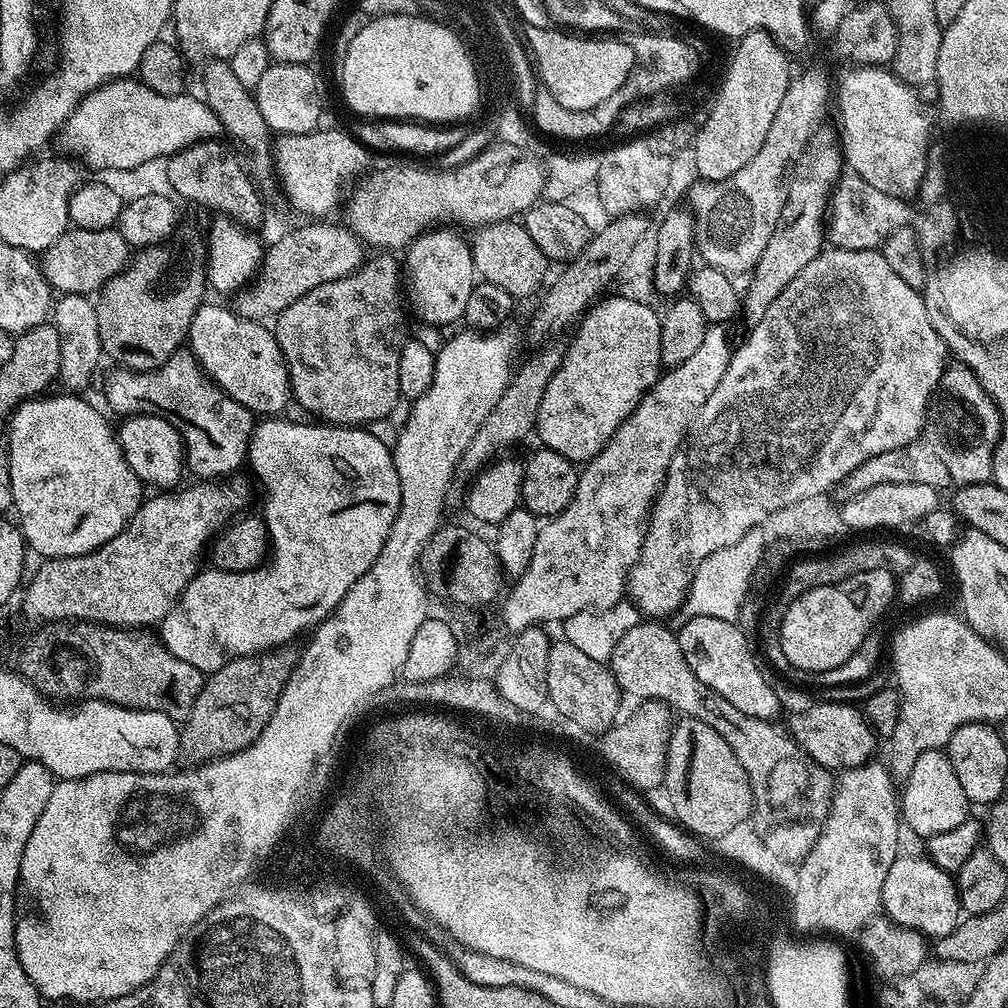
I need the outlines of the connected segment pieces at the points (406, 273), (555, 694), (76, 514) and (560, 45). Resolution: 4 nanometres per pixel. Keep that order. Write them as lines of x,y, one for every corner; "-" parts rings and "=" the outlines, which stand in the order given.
452,226
429,228
408,245
402,259
402,288
411,311
428,324
452,324
463,321
466,302
478,283
472,246
=
557,640
551,643
550,657
547,659
547,690
550,701
558,713
576,724
581,733
604,733
621,715
620,684
607,663
590,658
590,654
586,654
569,640
=
76,394
52,395
25,400
8,422
6,447
12,502
14,512
20,515
20,533
31,551
33,548
40,558
81,556
98,550
132,521
142,503
142,481
130,470
113,425
108,425
107,418
94,405
=
529,27
526,47
539,83
562,106
570,110
593,110
626,82
634,67
634,57
631,46
623,39
600,40
604,38
589,38
584,34
569,34
549,27

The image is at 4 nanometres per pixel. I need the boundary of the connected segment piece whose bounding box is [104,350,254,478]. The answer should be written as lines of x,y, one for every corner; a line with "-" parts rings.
191,351
176,352
153,372
133,372
117,367
104,384
104,396
121,417
133,414
157,416
174,426
184,439
186,468
196,478
228,478
248,459
254,413
216,387

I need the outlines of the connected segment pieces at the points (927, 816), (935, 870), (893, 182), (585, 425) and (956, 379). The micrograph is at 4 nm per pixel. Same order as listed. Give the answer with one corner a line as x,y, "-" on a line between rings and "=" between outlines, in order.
939,748
926,750
926,754
918,754
918,762
914,762
910,774
903,777
898,803
907,831
909,828
921,838
954,830
954,826
970,816
970,801
966,798
966,790
962,790
962,785
958,783
958,774
954,774
954,766
950,766
947,751
=
897,855
894,866
890,866
890,874
886,874
880,899
883,915
902,926
924,933
928,938
950,934
962,919
953,873
939,868
927,855
904,855
=
848,66
844,73
840,76
840,81
835,81
834,92
840,95
840,128
838,127
838,143
842,151
843,161
847,167
858,173
862,178
866,178
866,182
870,182
870,186
874,186
874,190
882,190
882,194
890,194
891,196
899,196
901,198
912,198
920,191
920,183
924,177
924,171
928,165
928,149
930,147
930,116
920,109
920,100
916,97
917,89
913,85
901,80
895,72
884,66
=
612,296
609,300
593,303
579,321
580,329
573,334
572,341
567,341
562,366
558,366
554,378
550,378
550,386
546,386
546,394
542,394
535,435
540,435
539,443
543,447
554,449
567,460
587,462
596,457
606,442
610,442
614,430
622,426
622,422
662,375
659,354
661,313
643,304
643,299
637,299
=
949,363
940,379
938,395
930,412
930,426
925,426
919,438
902,450
878,454
862,462
862,466
838,486
839,499
846,501
873,486
890,482
922,482
937,490
989,483
992,480
992,459
1000,444
1001,427
1000,410
990,394
986,394
976,373
965,364

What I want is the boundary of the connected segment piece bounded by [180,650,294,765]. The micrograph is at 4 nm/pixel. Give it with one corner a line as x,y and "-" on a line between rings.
269,650
254,656
239,656
213,672
215,680
200,697
188,729
180,733
183,759
193,765
214,760
229,752
239,752
260,736
294,667
284,650

